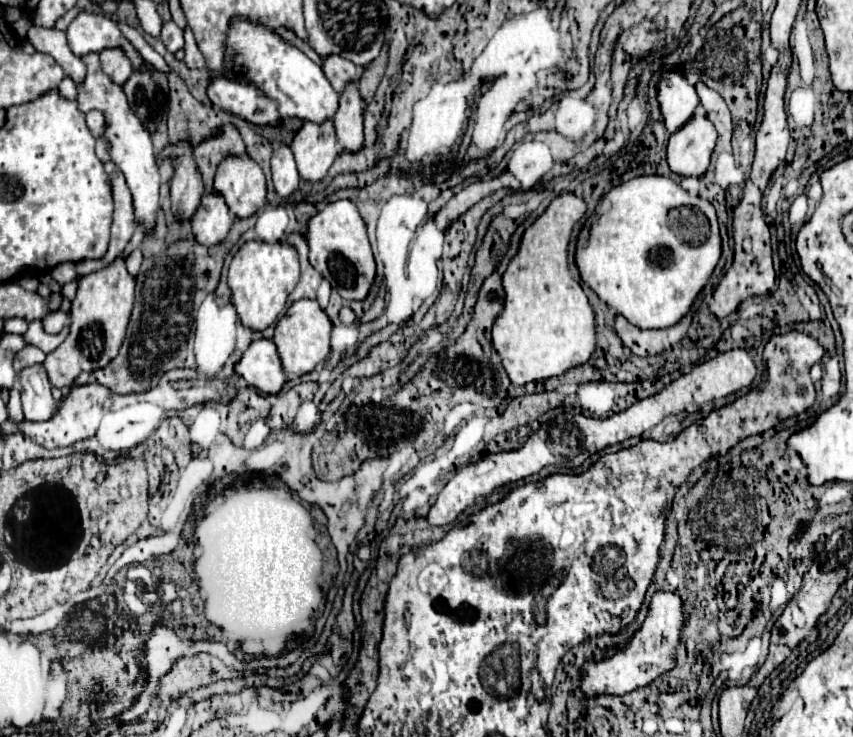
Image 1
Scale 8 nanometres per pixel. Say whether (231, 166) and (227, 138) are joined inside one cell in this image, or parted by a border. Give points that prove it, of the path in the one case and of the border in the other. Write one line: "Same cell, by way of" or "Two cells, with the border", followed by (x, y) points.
Two cells, with the border (213, 192), (213, 178), (220, 161), (223, 161), (224, 157), (230, 153), (237, 156), (247, 154)

